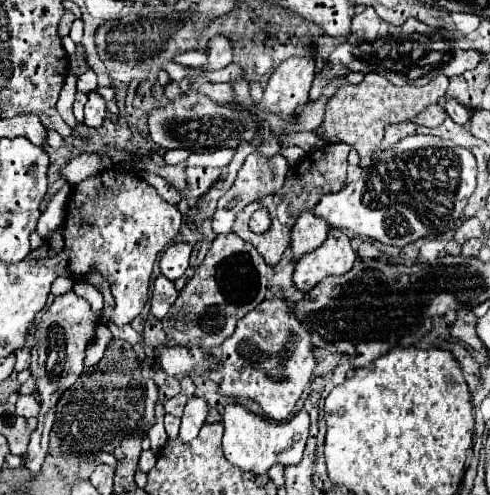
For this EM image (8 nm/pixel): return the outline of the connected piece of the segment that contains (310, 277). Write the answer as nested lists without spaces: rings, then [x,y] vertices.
[[[329,230],[327,240],[313,252],[301,256],[295,264],[293,282],[301,292],[309,292],[325,276],[347,274],[357,260],[351,238],[343,230]]]

